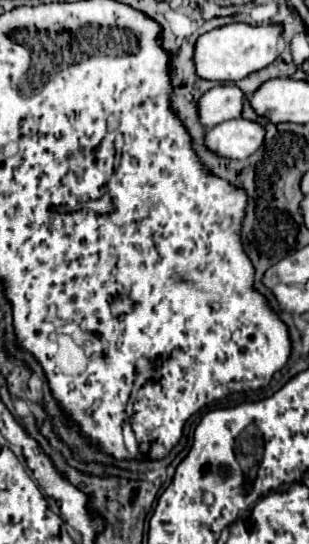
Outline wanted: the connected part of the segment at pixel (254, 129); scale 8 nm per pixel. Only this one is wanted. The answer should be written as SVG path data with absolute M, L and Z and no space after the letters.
M232 119L204 133L204 147L218 157L244 159L264 143L264 129L246 119Z

